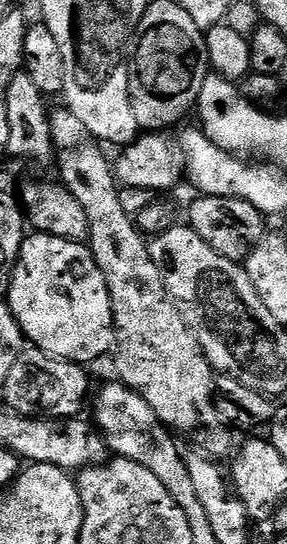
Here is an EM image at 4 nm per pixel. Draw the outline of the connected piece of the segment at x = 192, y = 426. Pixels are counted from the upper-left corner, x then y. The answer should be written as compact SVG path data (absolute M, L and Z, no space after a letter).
M59 106L56 112L54 109L49 119L53 160L56 165L59 163L58 179L85 209L85 218L89 218L91 230L89 247L109 290L115 319L113 357L115 356L115 372L119 375L116 377L126 388L132 388L134 392L141 394L141 398L145 398L145 402L149 402L149 406L153 406L153 414L157 414L157 418L167 429L174 430L180 437L188 436L198 451L212 458L230 457L236 451L237 439L234 436L236 433L228 427L215 405L216 373L207 361L207 355L201 350L197 338L189 330L185 318L181 318L177 306L171 301L171 295L165 290L161 270L157 270L157 262L153 262L147 249L148 237L139 231L139 225L135 223L133 216L121 206L121 188L116 181L112 161L109 156L107 160L103 153L104 145L89 130L85 130L85 122L81 122L81 118L77 118L77 114L73 114L65 106Z

